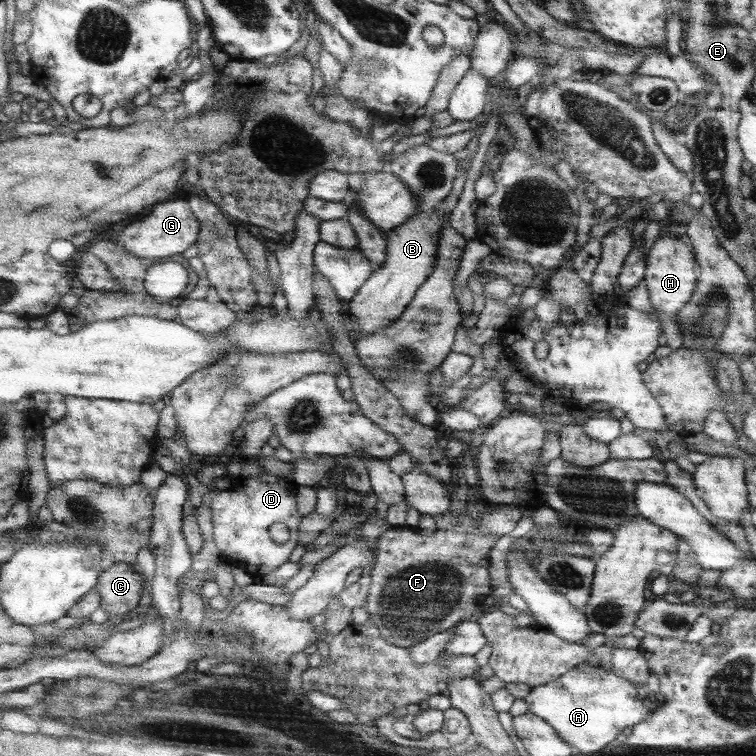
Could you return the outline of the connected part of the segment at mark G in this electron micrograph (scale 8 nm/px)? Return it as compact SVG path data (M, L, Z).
M183 199L167 200L163 204L154 206L151 213L140 221L127 223L127 226L118 228L114 238L129 254L153 260L153 258L169 258L175 254L182 255L188 252L197 242L201 228L201 222L191 210L190 202L185 202Z

